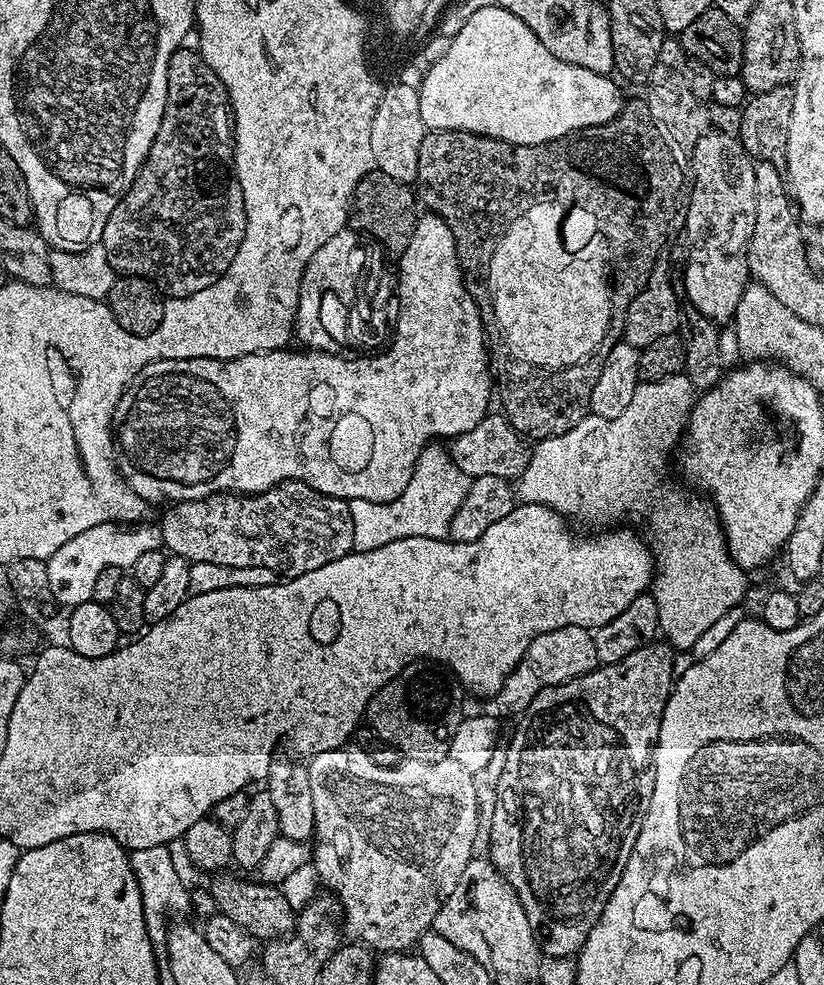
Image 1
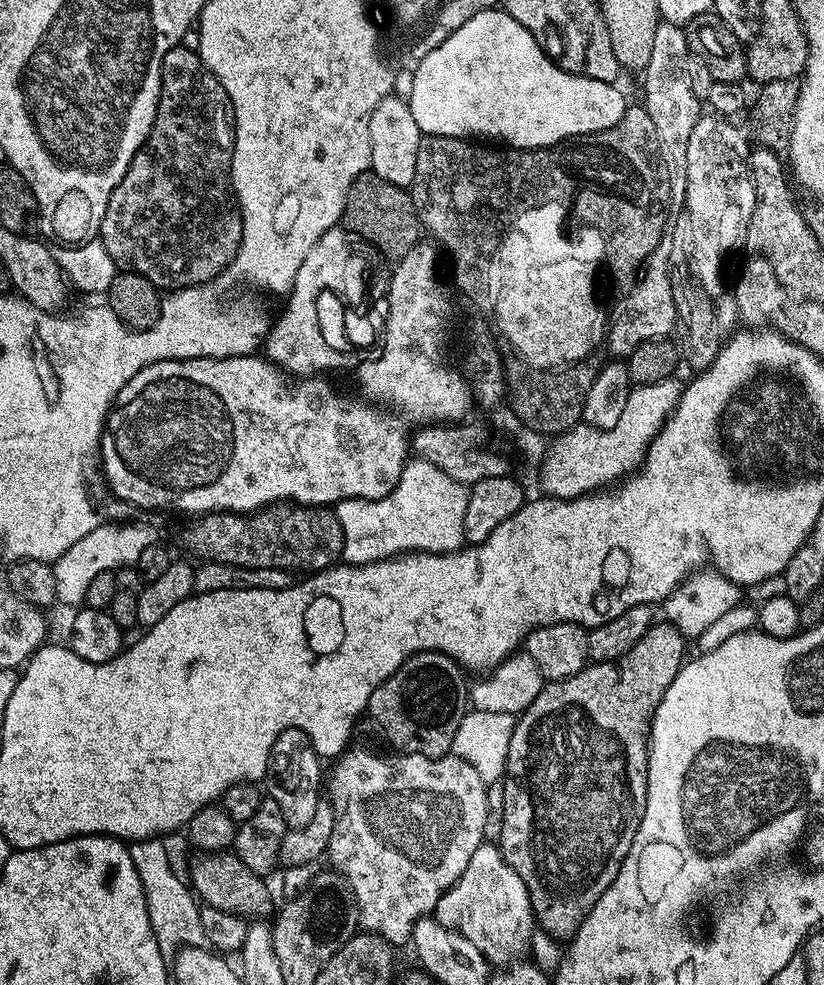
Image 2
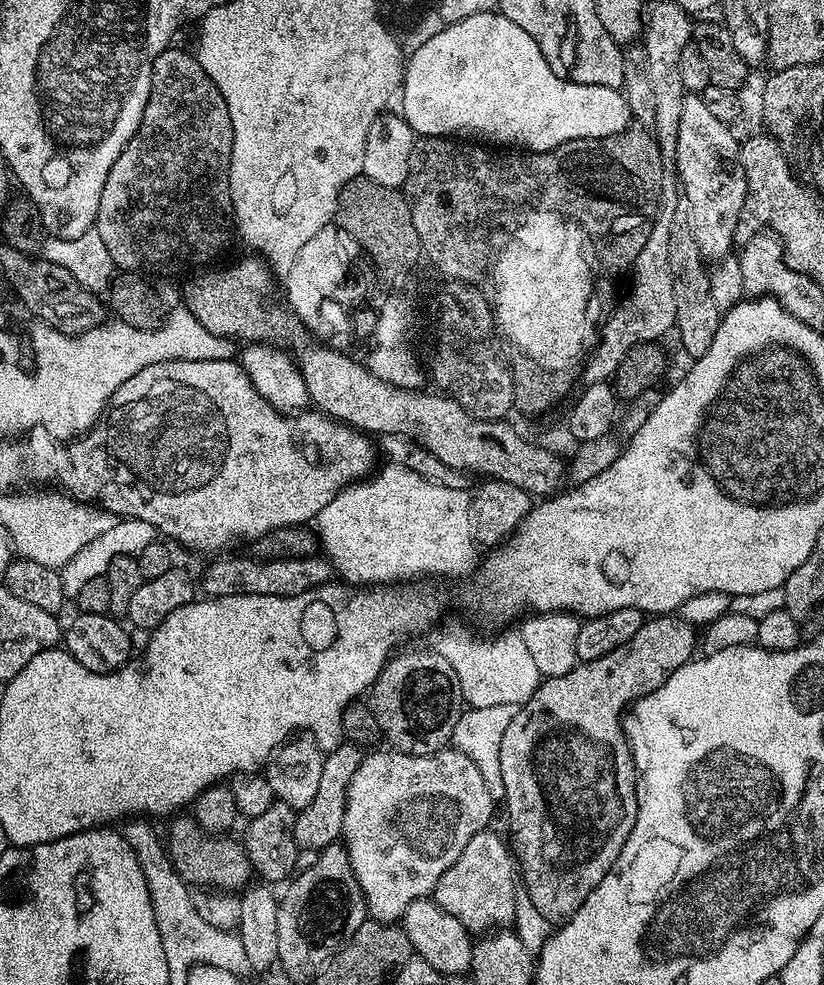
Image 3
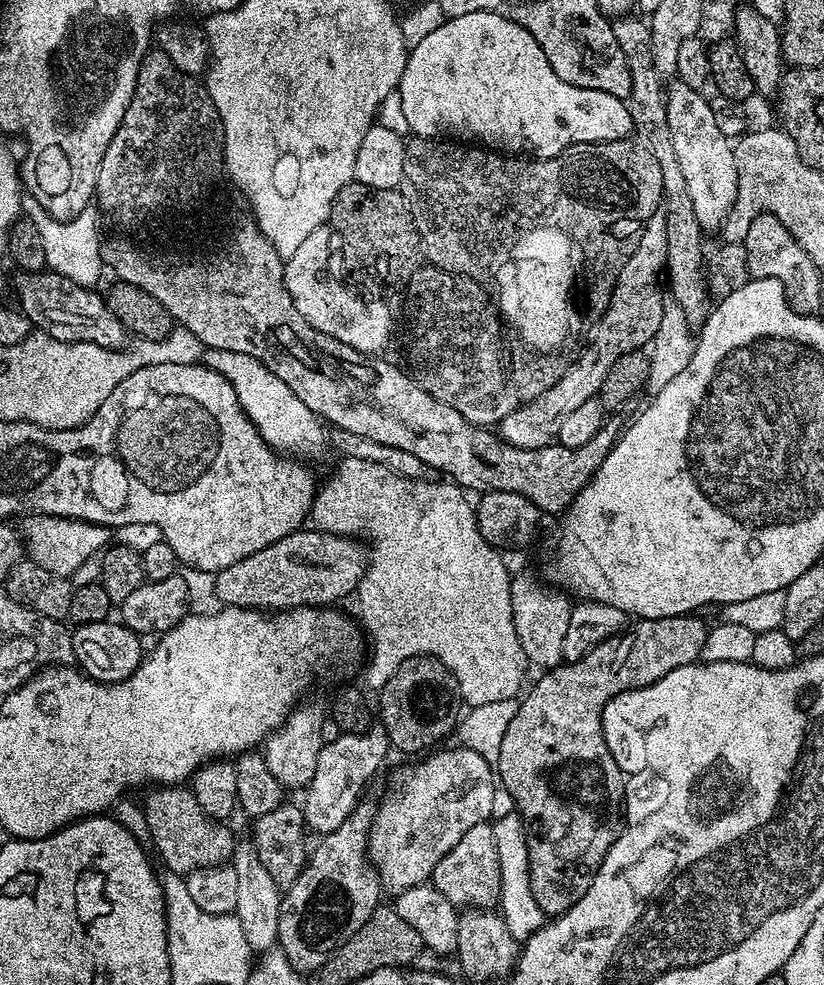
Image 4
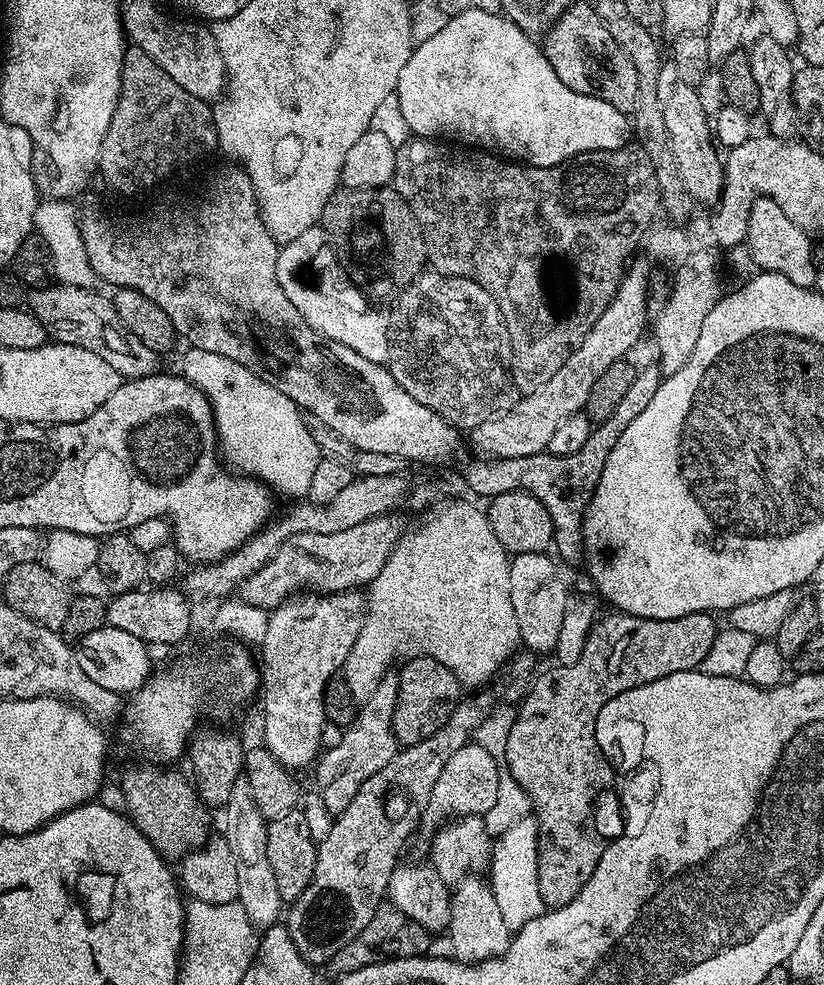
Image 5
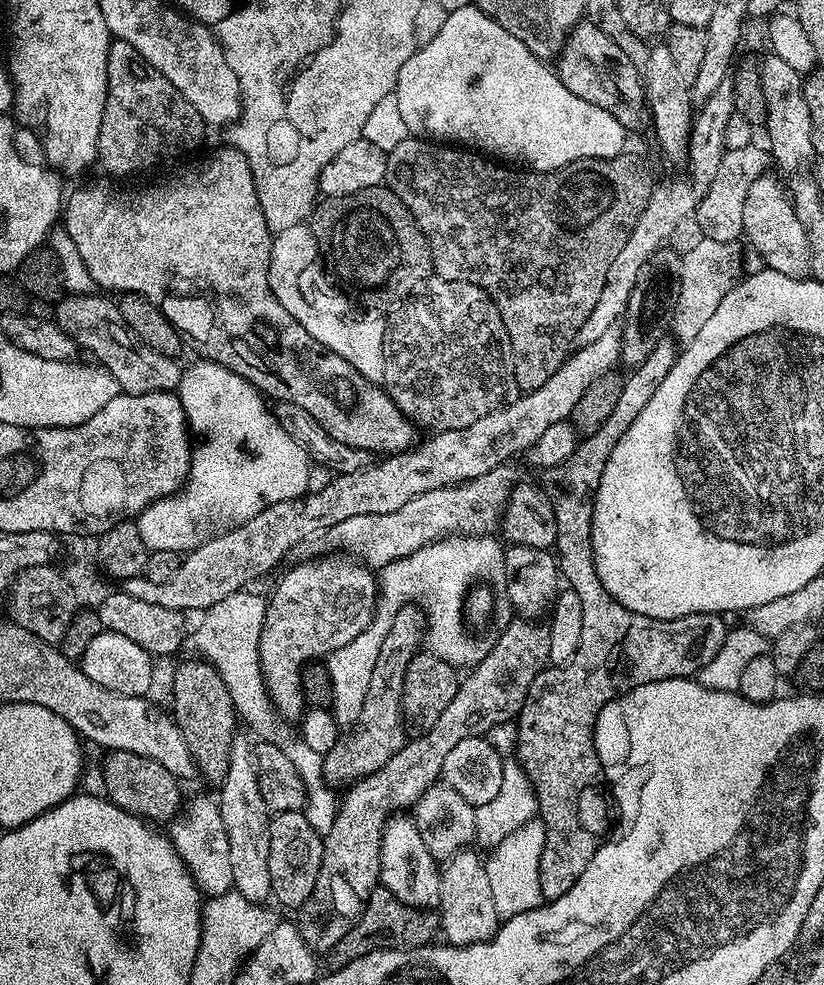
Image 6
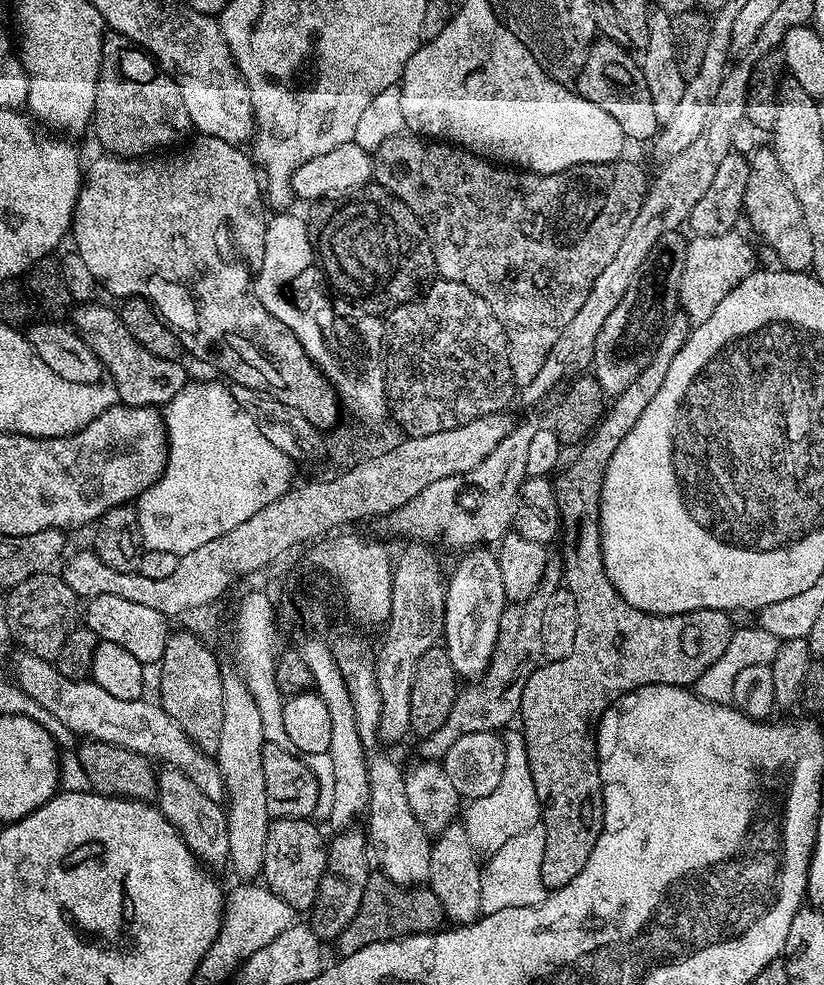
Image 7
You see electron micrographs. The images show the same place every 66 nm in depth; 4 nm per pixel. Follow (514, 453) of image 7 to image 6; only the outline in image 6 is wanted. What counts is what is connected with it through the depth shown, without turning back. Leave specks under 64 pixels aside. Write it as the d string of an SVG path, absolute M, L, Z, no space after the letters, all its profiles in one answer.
M512 462L499 464L494 470L473 480L418 494L410 498L406 506L390 510L390 514L358 514L355 518L346 518L346 522L338 522L338 526L328 529L322 538L315 541L317 553L339 550L366 567L379 570L445 536L495 533L504 514L504 503L518 482L514 465Z

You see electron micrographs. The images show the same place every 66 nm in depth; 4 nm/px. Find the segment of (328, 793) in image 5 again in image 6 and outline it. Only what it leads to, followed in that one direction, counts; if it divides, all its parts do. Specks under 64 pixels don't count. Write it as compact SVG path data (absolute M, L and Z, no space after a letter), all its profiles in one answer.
M405 604L404 608L398 612L394 622L390 626L390 634L386 634L386 642L382 642L382 650L378 654L378 662L374 662L374 674L370 674L370 690L366 690L366 702L362 702L362 714L358 722L347 733L344 739L341 739L330 750L324 758L324 777L328 783L333 786L339 784L347 785L349 782L355 782L364 776L369 776L371 772L377 772L402 746L406 743L406 729L404 726L404 711L402 710L402 690L404 689L404 679L406 678L406 666L410 658L414 658L416 653L421 651L422 645L426 640L426 617L423 608L415 604Z

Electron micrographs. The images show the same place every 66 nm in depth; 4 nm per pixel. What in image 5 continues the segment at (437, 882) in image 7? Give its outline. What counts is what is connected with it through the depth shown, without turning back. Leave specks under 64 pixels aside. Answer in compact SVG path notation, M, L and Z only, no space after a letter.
M469 874L451 889L447 936L452 943L451 955L461 962L491 960L495 956L501 956L508 949L510 931L502 920L502 913L498 910L487 879Z

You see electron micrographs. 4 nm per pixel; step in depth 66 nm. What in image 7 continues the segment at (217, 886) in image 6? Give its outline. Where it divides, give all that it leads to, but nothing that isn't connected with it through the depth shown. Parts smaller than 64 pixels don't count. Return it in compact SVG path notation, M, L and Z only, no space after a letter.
M169 767L163 771L157 775L154 797L160 812L176 827L177 834L184 839L201 865L209 869L225 867L230 850L227 811L217 801L206 798L206 794L202 794L202 790L198 790L184 772Z

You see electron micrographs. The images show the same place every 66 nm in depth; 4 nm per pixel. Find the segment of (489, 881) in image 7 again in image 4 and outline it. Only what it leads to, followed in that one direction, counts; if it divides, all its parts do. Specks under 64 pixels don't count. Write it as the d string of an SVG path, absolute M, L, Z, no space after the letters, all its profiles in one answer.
M516 811L497 817L492 824L494 842L498 846L500 898L498 908L514 935L517 943L523 944L532 933L546 922L543 910L534 899L530 887L529 848L525 821Z

